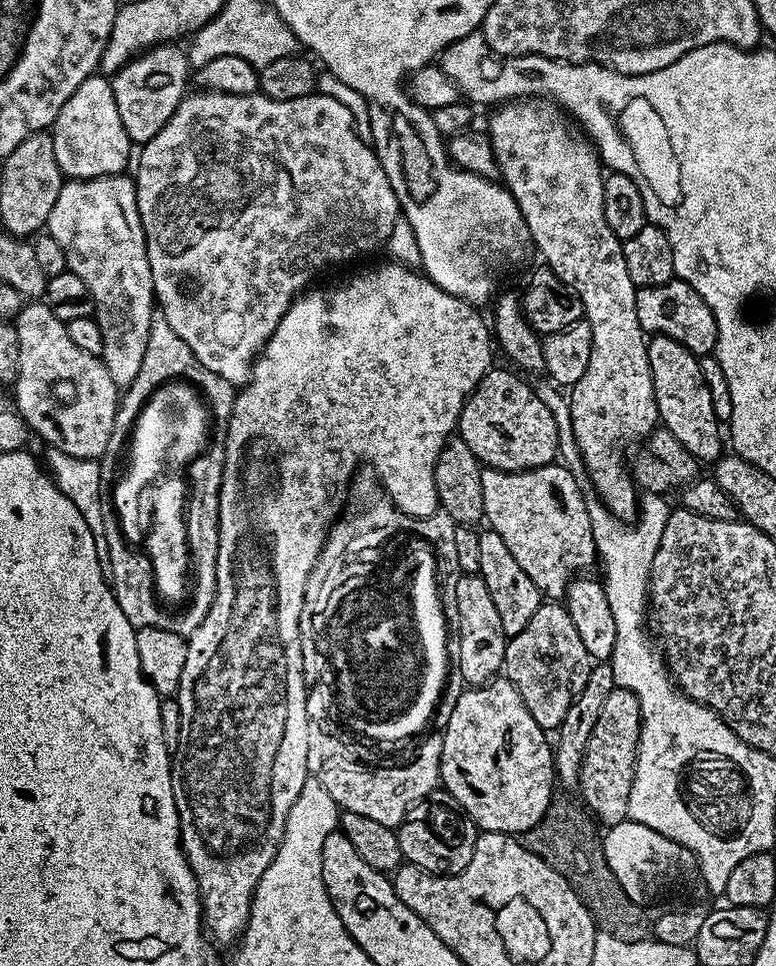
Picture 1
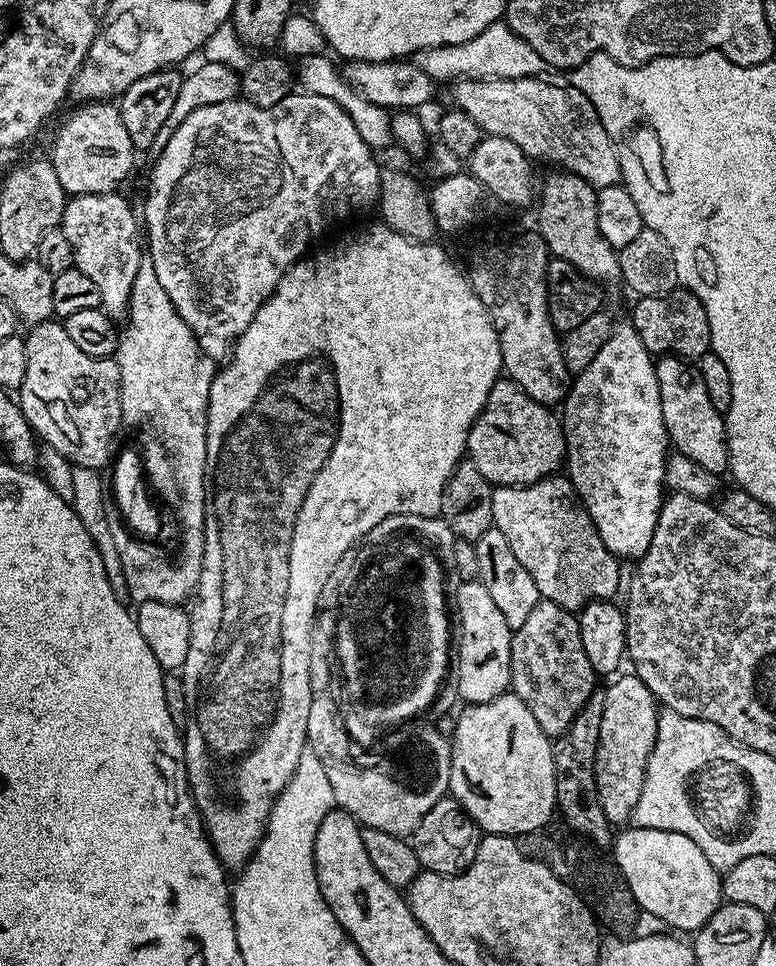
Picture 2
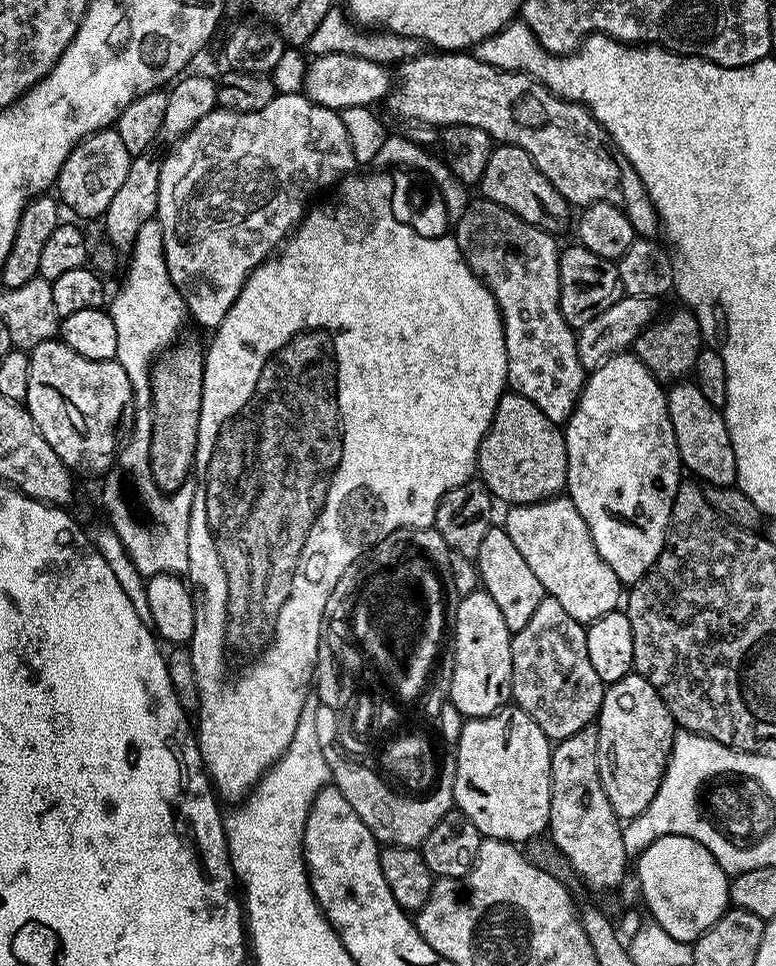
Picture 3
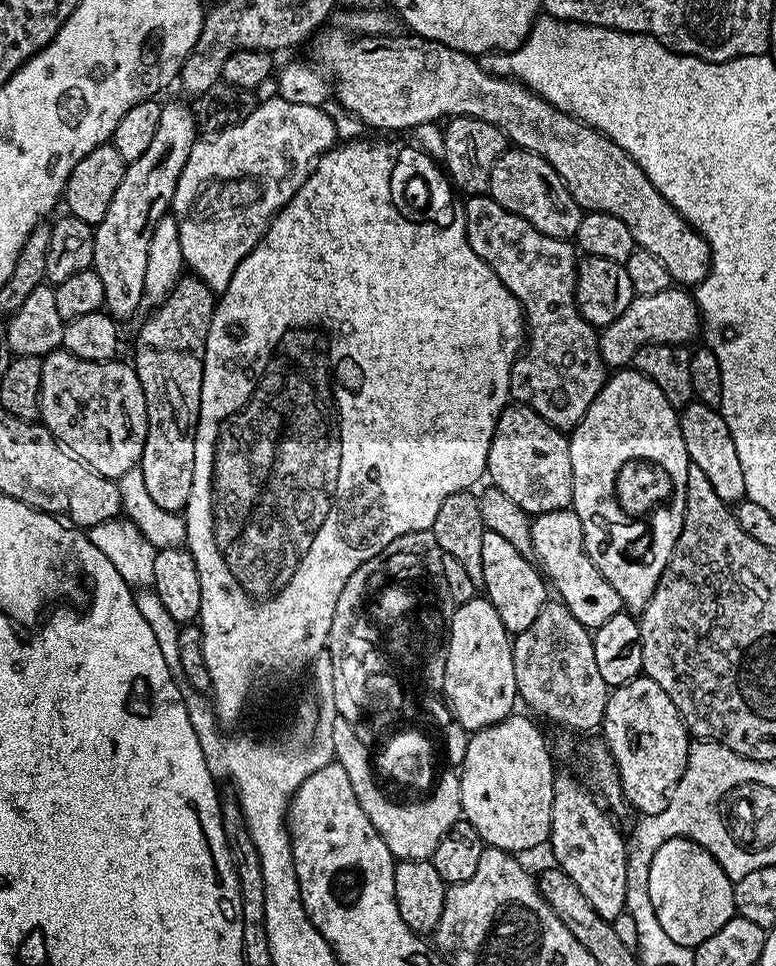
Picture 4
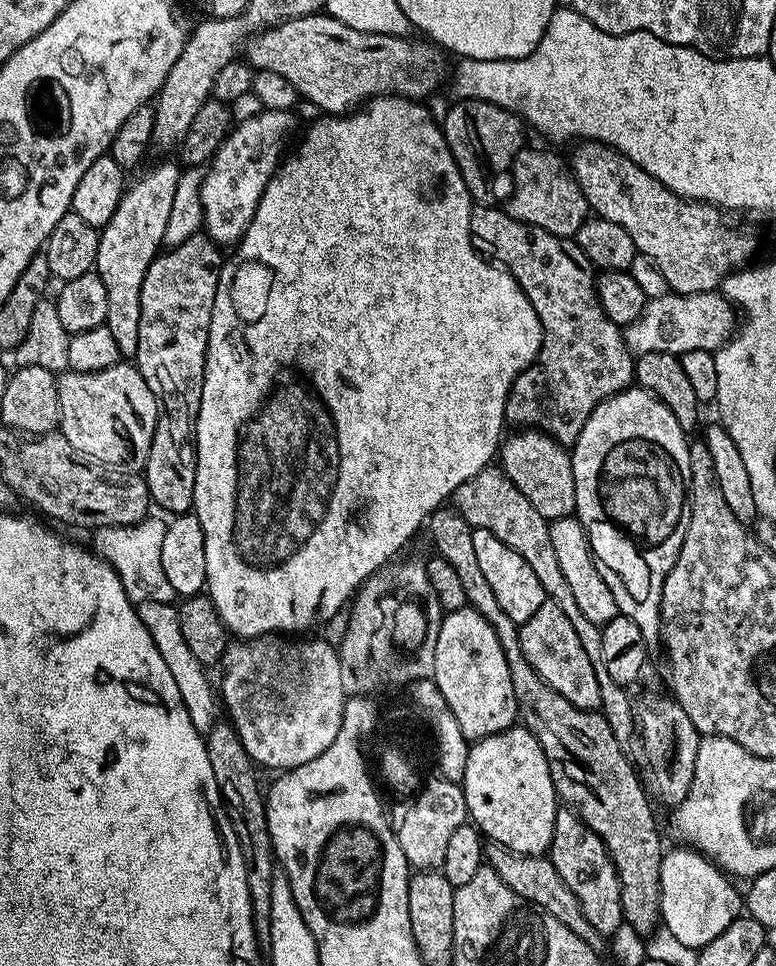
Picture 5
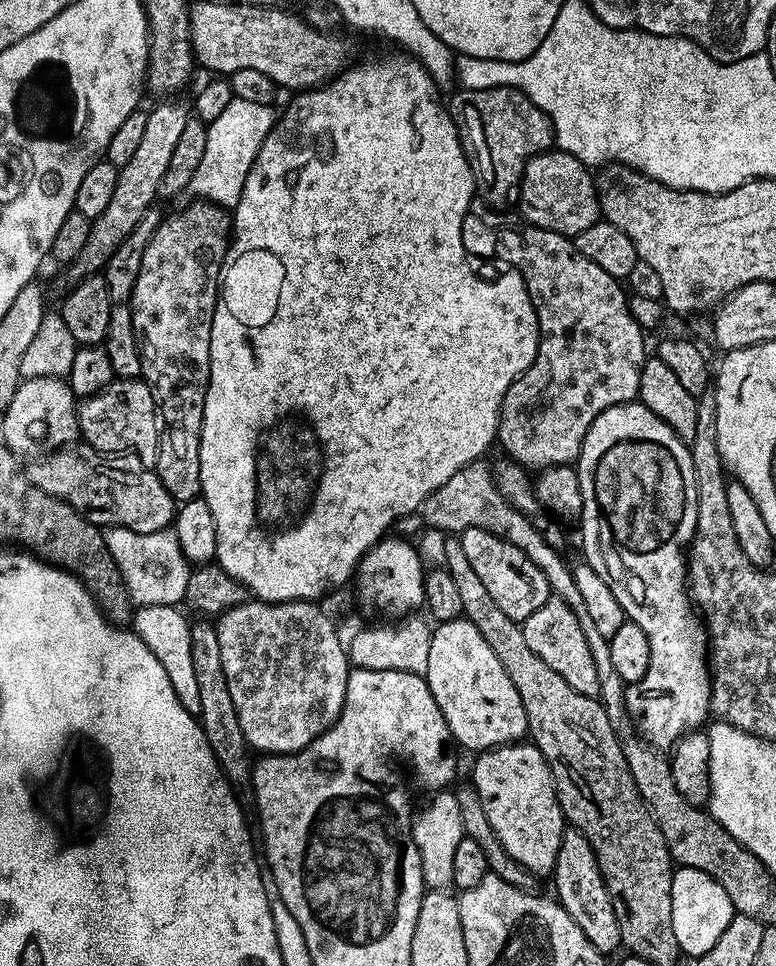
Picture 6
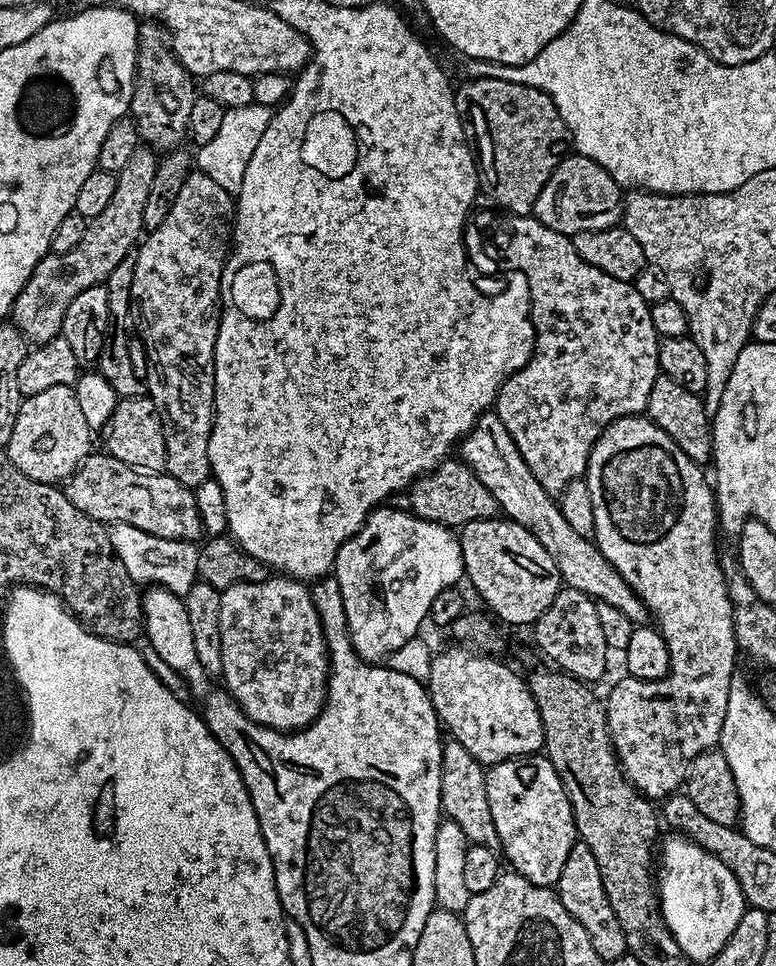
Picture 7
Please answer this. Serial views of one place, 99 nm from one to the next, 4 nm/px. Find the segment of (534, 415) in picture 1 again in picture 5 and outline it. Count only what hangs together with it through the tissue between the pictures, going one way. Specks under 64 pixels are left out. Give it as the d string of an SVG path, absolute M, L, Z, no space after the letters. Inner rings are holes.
M516 430L512 437L501 443L498 449L498 464L506 478L522 490L522 494L550 522L573 515L576 510L574 494L574 466L572 453L565 445L539 430Z

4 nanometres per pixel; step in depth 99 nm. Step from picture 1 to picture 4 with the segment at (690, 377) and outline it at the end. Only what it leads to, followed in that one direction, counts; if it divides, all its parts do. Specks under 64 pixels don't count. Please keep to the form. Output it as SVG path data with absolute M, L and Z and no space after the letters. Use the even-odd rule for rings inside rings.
M693 402L685 408L679 409L678 415L690 463L698 466L698 470L702 470L702 474L706 474L710 486L714 486L714 494L718 494L718 498L722 498L725 504L729 506L739 504L746 497L746 478L742 475L742 462L738 462L738 450L734 450L734 438L730 438L730 426L726 426L722 414L710 406Z

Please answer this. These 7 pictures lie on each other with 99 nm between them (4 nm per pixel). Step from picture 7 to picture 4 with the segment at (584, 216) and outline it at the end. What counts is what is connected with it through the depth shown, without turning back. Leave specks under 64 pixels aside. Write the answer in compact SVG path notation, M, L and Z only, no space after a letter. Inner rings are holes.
M512 146L498 157L490 170L487 195L498 202L498 206L507 212L516 213L550 238L571 241L580 225L582 210L578 202L574 202L558 170L554 170L546 158L528 152L525 148Z

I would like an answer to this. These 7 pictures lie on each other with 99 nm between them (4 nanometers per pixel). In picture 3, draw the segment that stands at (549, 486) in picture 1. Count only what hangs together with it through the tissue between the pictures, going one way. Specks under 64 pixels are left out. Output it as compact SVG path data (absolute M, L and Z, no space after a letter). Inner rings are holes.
M540 500L536 504L517 504L507 511L502 527L510 534L510 542L518 546L545 593L558 598L570 618L587 626L621 607L622 585L618 574L602 562L602 554L598 554L594 538L590 538L590 530L571 500Z

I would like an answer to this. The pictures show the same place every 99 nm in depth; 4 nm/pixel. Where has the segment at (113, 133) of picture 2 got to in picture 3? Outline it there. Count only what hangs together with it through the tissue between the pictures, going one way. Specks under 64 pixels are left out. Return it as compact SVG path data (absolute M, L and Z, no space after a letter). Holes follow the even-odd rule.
M115 127L104 128L91 136L85 136L66 158L56 179L54 188L58 193L59 203L76 216L103 217L114 194L118 194L122 182L126 182L126 174L130 174L132 158L126 145L122 143L122 138L118 138Z

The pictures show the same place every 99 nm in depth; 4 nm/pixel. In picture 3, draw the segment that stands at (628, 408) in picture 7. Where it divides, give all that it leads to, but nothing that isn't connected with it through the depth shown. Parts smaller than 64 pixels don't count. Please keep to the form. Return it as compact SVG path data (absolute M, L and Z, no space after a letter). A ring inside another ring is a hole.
M476 198L473 204L465 206L464 213L457 220L455 217L454 239L472 273L490 289L500 308L506 338L507 387L522 394L522 398L530 398L530 402L534 402L534 406L538 406L550 422L563 425L580 400L586 373L578 358L576 332L567 324L559 308L559 258L562 248L560 244L556 245L557 237L518 218L510 210L498 206L498 202Z

